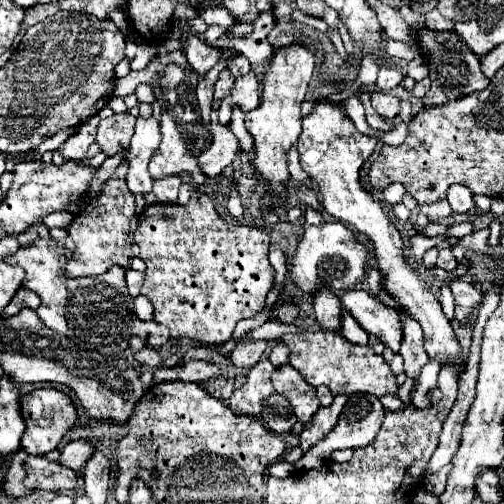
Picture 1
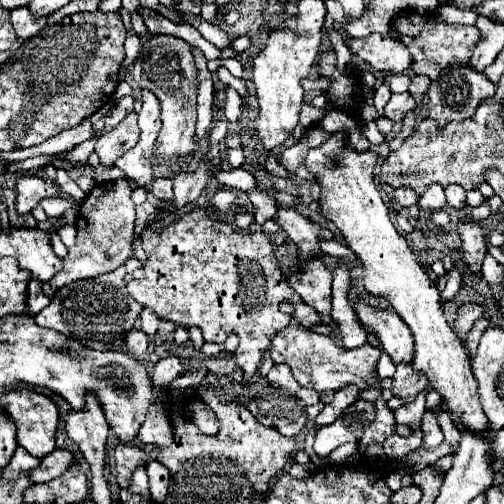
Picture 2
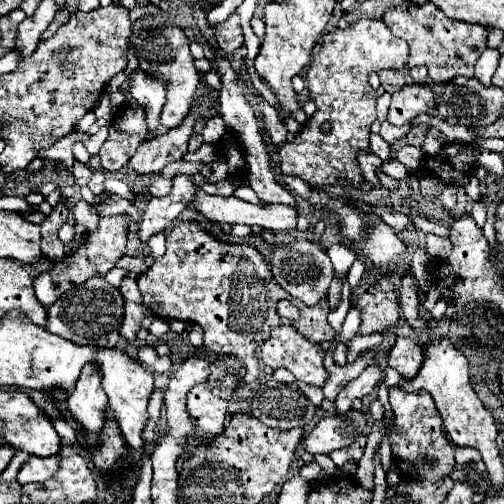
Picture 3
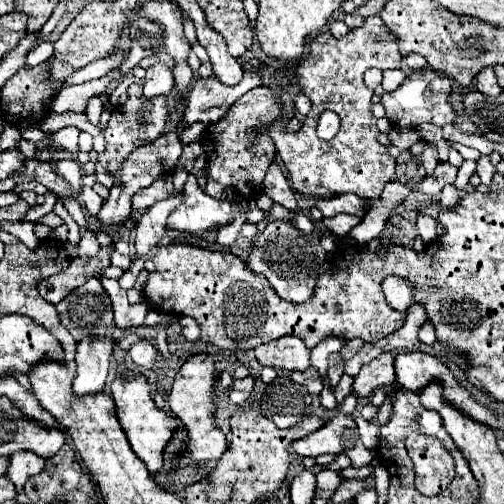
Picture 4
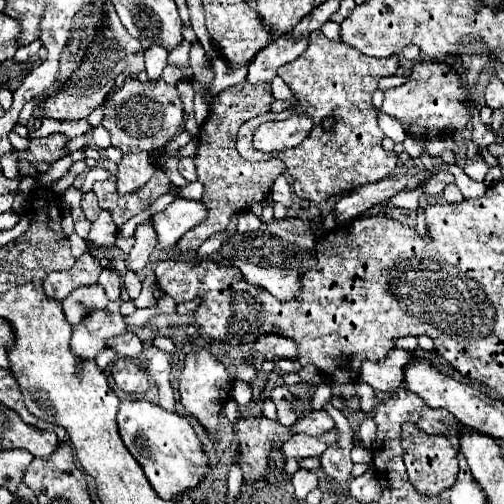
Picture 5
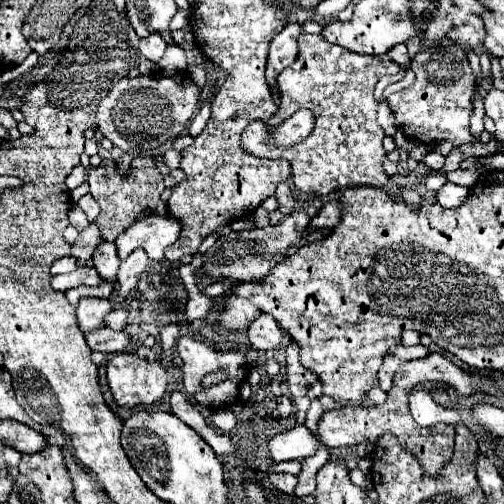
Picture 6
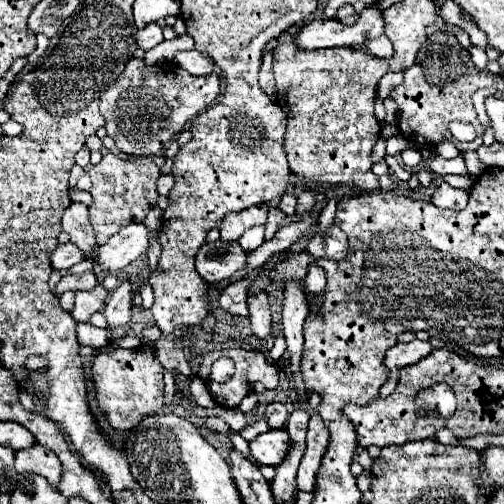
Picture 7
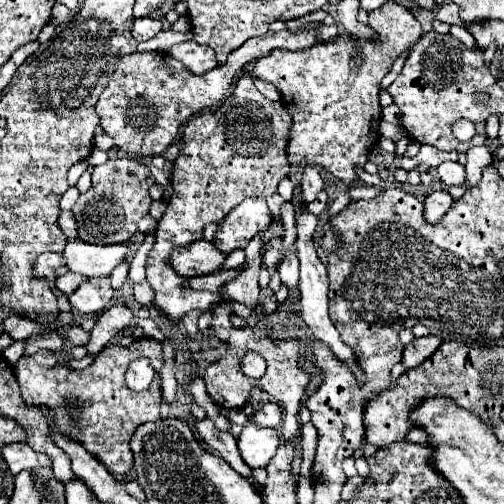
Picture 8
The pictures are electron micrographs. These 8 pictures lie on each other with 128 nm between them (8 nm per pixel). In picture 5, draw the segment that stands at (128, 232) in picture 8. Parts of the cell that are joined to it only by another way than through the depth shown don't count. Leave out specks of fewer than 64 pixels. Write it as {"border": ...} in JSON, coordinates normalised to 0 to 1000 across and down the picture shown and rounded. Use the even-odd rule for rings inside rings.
{"border":[[[310,333],[306,349],[290,367],[246,389],[234,385],[228,361],[208,357],[187,365],[198,413],[218,419],[232,452],[262,429],[290,417],[313,389],[329,385],[333,377],[337,377],[337,357],[321,333]]]}

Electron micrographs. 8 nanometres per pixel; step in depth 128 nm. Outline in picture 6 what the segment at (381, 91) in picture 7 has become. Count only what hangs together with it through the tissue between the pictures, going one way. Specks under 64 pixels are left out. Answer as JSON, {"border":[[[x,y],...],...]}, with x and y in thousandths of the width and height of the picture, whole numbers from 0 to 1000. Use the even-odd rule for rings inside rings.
{"border":[[[786,87],[786,95],[778,91],[778,99],[770,99],[770,115],[778,123],[786,123],[798,139],[810,139],[813,111],[810,111],[810,99],[806,99],[806,87]]]}

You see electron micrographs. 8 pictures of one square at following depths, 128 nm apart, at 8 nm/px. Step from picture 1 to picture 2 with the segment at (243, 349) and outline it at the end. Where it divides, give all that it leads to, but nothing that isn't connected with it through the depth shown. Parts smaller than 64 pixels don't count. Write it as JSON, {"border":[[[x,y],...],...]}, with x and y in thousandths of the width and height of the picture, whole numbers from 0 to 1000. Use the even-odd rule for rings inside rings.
{"border":[[[381,417],[373,421],[373,437],[361,433],[337,444],[317,468],[302,464],[298,456],[286,456],[282,488],[294,504],[294,516],[286,524],[290,548],[282,556],[254,560],[258,587],[282,607],[302,611],[321,635],[337,635],[357,647],[385,647],[385,643],[397,647],[409,679],[433,683],[444,679],[452,663],[468,663],[476,671],[476,683],[464,702],[472,726],[484,734],[484,754],[496,754],[512,738],[532,679],[552,659],[556,595],[575,595],[583,603],[587,631],[603,651],[623,651],[631,643],[643,643],[639,623],[599,603],[595,587],[579,579],[579,571],[567,563],[563,544],[548,520],[536,472],[524,460],[472,460],[437,437],[413,433],[405,417]]]}

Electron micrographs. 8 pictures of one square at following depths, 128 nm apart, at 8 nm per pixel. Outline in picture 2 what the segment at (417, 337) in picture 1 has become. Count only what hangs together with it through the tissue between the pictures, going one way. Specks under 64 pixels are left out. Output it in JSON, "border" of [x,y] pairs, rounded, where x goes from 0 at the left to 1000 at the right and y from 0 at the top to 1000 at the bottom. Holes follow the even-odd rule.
{"border":[[[817,722],[786,726],[786,742],[778,750],[778,786],[794,790],[794,794],[802,794],[802,802],[810,802],[845,770],[849,770],[849,754],[841,754],[841,746],[833,746],[833,738],[825,738],[817,730]]]}

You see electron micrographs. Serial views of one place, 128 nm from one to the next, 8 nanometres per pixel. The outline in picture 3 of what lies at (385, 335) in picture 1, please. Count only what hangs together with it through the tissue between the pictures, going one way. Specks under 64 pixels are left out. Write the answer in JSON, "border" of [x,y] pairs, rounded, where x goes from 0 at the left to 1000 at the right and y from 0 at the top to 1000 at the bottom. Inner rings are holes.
{"border":[[[790,671],[782,690],[770,698],[770,722],[794,738],[802,750],[821,750],[837,726],[841,694],[810,671]]]}

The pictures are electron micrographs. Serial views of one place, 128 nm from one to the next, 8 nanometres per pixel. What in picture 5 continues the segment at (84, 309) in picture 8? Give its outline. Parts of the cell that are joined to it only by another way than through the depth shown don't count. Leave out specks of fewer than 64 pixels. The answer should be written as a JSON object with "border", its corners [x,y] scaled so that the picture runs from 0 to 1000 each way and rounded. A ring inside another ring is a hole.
{"border":[[[242,595],[214,599],[206,615],[187,615],[175,623],[143,663],[143,698],[159,710],[187,710],[198,694],[206,694],[206,683],[214,671],[246,663],[250,643],[238,623]]]}

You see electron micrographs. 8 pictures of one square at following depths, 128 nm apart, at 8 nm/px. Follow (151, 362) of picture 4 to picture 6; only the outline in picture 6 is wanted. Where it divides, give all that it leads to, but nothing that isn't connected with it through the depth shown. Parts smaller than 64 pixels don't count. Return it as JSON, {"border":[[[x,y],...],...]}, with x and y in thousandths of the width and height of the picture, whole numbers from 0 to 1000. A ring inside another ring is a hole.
{"border":[[[198,651],[190,659],[167,663],[171,683],[179,694],[194,694],[206,702],[226,702],[226,698],[250,698],[258,671],[246,659],[226,659],[218,651]]]}

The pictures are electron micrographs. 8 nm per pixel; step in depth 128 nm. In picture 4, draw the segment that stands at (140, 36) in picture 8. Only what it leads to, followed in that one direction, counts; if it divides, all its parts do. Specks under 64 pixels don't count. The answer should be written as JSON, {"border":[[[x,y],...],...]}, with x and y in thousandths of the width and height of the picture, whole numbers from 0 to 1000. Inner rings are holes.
{"border":[[[310,123],[290,139],[290,159],[286,159],[286,190],[306,194],[317,187],[337,187],[345,175],[345,151],[341,139],[325,123]]]}

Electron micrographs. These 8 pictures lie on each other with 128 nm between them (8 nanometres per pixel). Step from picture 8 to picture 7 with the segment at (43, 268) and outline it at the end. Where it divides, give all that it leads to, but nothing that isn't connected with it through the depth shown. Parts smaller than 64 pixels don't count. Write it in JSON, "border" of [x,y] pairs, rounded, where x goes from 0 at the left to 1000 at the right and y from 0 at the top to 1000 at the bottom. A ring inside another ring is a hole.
{"border":[[[143,480],[111,488],[107,500],[103,500],[103,508],[99,508],[99,524],[103,524],[107,536],[135,536],[139,528],[155,524],[159,516],[163,516],[163,500]]]}

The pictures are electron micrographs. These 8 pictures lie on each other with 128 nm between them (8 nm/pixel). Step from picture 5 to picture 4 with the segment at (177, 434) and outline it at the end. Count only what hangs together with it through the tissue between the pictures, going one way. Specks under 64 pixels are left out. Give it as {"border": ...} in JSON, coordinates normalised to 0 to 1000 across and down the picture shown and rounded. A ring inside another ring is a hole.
{"border":[[[258,746],[254,754],[230,750],[222,758],[222,786],[226,786],[226,798],[230,798],[238,845],[250,857],[250,869],[254,869],[266,901],[290,921],[298,940],[313,940],[321,933],[321,921],[325,921],[329,881],[341,873],[341,861],[357,849],[361,837],[349,825],[306,806],[306,798],[298,790],[298,766],[294,766],[286,746],[282,750]]]}

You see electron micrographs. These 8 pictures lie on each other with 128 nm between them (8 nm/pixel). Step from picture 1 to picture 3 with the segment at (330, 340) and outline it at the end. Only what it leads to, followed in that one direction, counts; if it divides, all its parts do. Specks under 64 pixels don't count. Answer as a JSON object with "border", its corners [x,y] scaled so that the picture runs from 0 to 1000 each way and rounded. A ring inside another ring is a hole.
{"border":[[[562,593],[550,603],[550,615],[558,629],[571,629],[577,635],[585,635],[593,629],[591,611],[581,605],[573,595]],[[556,647],[516,687],[516,710],[536,730],[567,730],[587,754],[619,766],[643,766],[651,742],[643,734],[643,698],[631,683],[603,675],[583,651]]]}

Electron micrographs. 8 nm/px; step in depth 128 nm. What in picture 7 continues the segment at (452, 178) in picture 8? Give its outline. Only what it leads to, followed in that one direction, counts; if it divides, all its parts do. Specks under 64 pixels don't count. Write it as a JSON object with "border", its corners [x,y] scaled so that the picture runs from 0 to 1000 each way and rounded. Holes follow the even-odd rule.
{"border":[[[835,294],[833,304],[841,313],[841,325],[849,337],[881,349],[885,345],[925,345],[925,325],[921,325],[921,313],[909,310],[909,313],[881,315],[871,308],[857,308],[851,294]]]}

